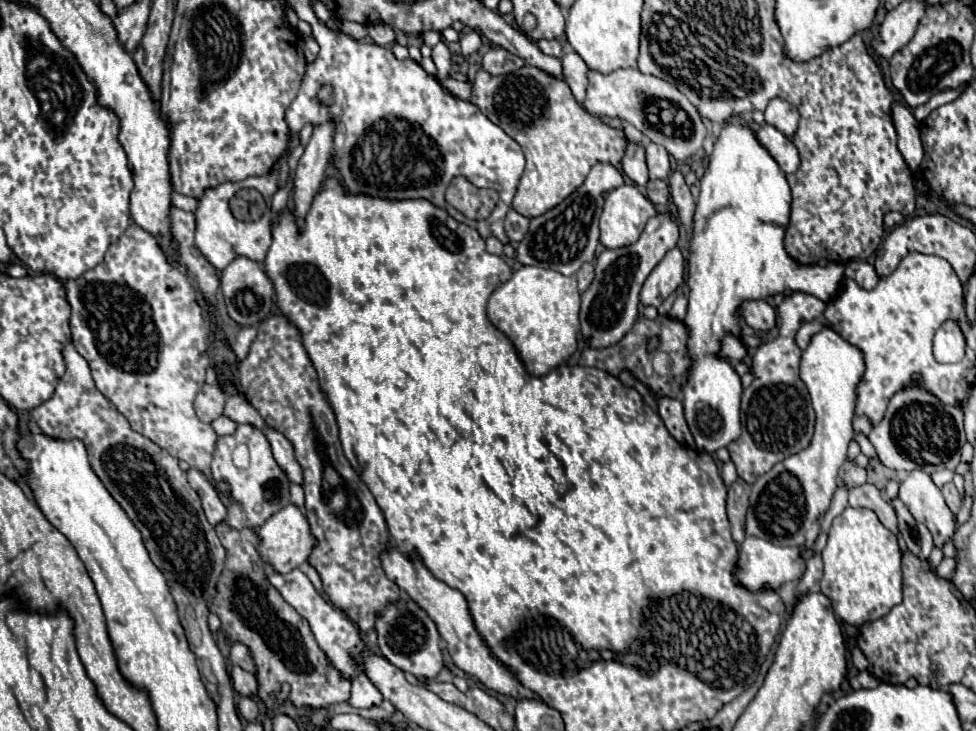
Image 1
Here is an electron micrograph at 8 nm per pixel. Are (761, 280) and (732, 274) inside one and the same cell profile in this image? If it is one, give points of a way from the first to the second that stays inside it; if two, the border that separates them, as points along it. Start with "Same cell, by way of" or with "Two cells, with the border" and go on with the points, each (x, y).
Same cell, by way of (747, 275)

